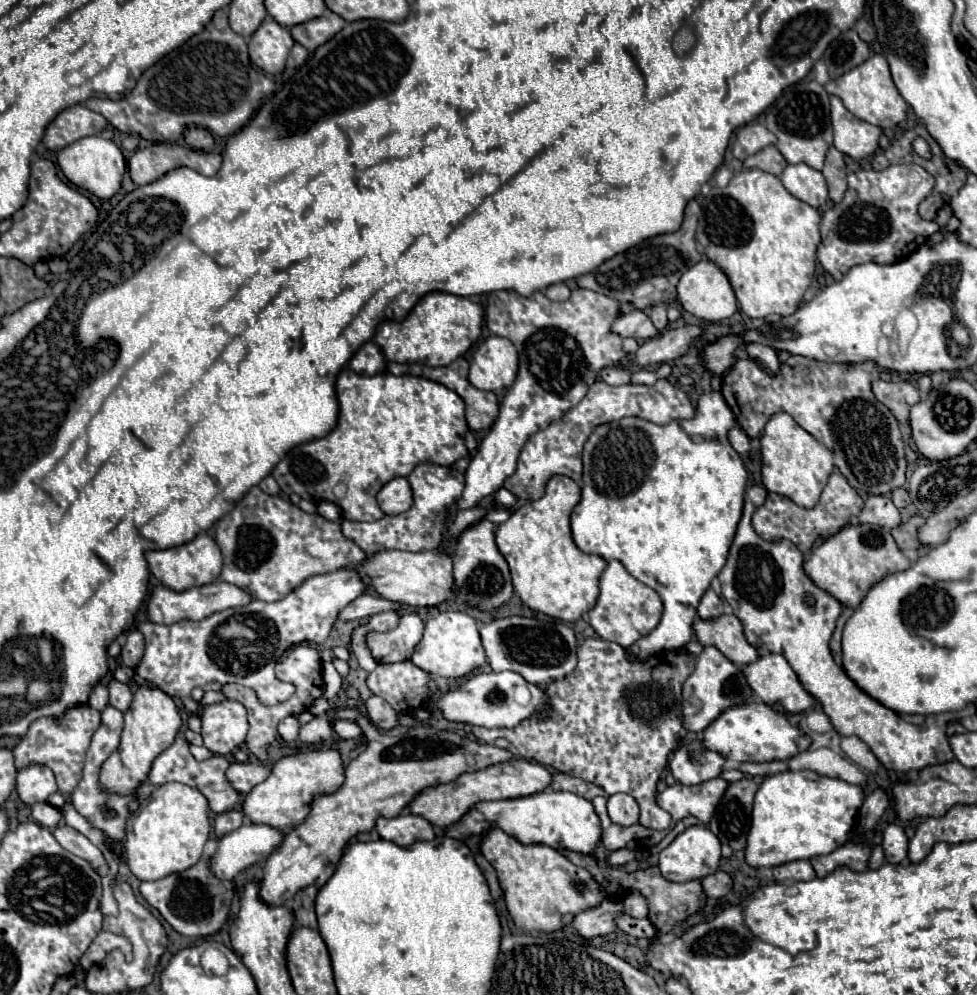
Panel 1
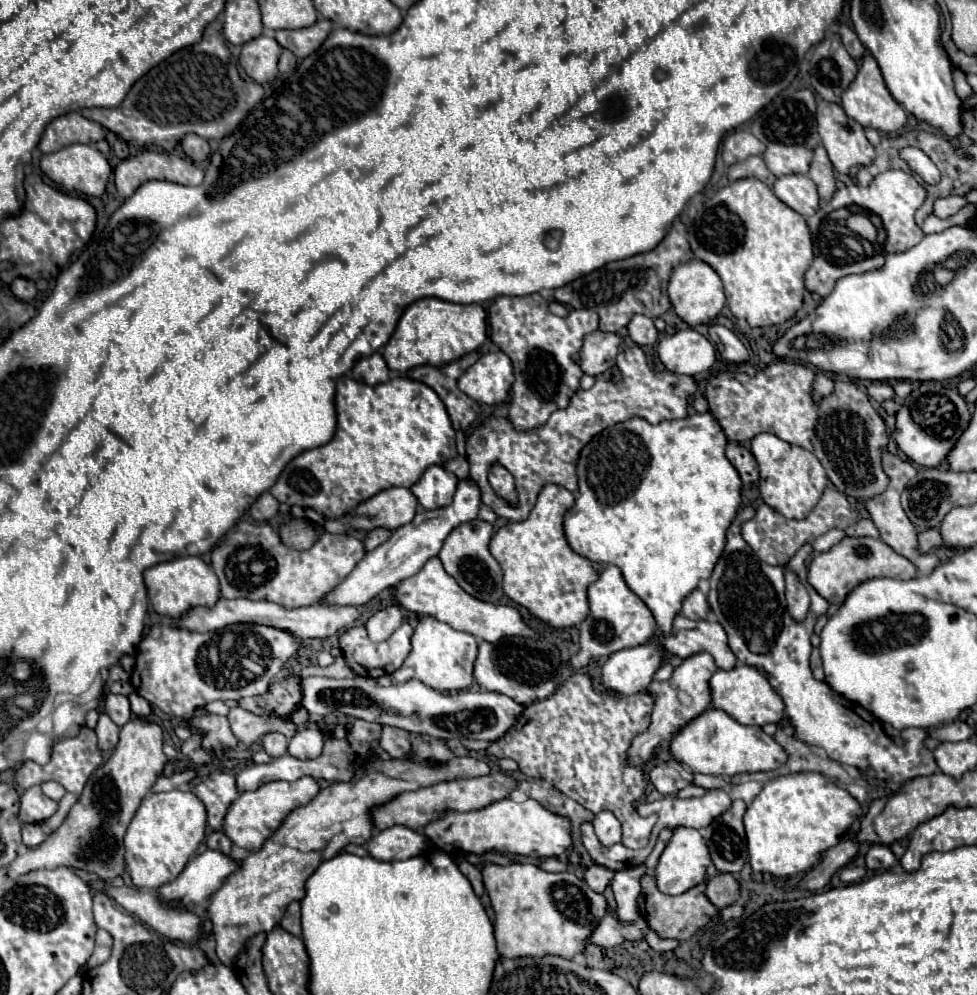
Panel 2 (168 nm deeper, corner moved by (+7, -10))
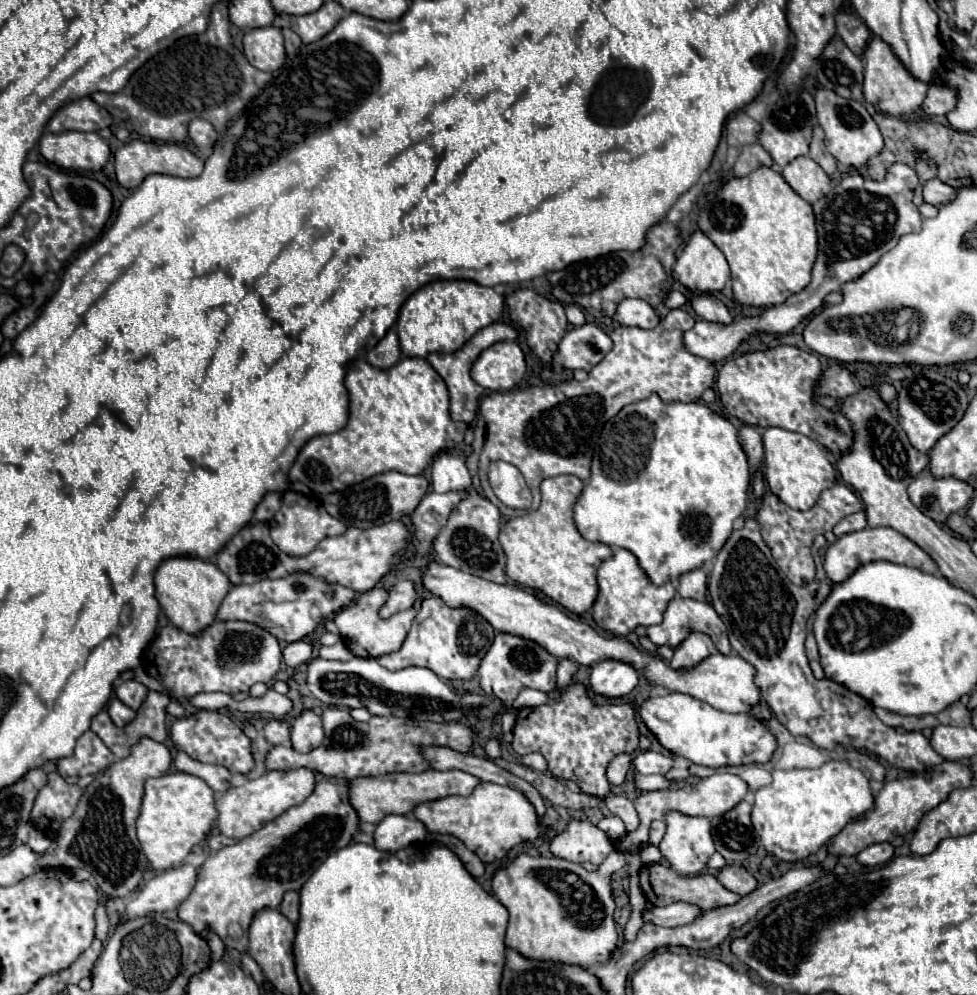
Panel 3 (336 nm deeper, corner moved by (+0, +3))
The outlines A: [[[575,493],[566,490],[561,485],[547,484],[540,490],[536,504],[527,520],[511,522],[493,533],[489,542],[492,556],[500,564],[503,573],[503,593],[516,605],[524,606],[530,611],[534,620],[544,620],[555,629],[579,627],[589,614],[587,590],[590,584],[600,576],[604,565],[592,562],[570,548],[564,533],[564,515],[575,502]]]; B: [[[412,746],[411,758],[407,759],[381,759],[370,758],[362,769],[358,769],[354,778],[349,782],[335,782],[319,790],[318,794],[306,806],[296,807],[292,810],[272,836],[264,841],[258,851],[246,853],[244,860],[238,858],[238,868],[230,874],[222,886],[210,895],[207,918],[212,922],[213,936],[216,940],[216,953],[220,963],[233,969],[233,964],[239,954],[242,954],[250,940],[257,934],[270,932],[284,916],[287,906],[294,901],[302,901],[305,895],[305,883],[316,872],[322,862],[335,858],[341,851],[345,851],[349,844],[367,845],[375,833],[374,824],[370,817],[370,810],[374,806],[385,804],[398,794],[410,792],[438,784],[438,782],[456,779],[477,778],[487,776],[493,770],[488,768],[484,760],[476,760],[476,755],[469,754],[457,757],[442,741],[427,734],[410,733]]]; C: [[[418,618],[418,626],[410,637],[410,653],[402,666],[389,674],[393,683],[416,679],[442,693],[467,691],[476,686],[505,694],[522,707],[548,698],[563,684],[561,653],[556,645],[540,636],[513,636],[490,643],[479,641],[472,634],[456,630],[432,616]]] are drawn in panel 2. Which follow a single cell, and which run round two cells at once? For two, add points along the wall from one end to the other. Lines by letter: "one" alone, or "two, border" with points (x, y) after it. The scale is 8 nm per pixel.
A: one
B: one
C: two, border (479, 641), (472, 668), (475, 685)

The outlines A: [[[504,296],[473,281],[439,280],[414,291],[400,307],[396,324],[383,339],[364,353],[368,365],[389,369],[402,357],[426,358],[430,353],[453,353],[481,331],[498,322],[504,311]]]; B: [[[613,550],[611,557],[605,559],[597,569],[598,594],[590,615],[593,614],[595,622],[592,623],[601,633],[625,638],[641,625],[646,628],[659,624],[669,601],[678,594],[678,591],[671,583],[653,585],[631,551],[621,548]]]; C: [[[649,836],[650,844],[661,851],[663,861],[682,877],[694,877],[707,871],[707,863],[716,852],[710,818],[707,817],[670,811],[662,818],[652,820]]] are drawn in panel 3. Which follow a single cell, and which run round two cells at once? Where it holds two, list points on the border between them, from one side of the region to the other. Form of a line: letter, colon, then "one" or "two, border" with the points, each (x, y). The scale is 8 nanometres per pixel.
A: two, border (393, 326), (398, 341), (403, 356)
B: one
C: two, border (662, 817), (666, 827), (658, 846)

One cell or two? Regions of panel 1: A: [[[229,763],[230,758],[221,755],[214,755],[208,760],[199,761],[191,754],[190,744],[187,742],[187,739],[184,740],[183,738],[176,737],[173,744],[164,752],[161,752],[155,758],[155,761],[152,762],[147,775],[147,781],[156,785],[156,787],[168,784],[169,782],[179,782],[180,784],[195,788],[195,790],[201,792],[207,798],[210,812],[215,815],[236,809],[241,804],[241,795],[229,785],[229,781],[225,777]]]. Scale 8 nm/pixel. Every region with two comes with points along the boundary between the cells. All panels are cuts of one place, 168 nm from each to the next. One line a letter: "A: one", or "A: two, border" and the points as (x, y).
A: one

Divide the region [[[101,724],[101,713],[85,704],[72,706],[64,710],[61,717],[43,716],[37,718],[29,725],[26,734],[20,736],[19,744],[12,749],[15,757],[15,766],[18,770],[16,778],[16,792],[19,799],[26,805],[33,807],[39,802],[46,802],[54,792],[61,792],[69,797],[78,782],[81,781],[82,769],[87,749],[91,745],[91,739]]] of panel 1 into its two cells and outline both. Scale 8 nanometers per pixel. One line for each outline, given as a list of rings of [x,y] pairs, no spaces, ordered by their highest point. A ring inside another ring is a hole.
[[[85,704],[64,710],[61,717],[43,716],[29,725],[26,734],[20,736],[19,744],[12,749],[17,770],[31,764],[47,766],[55,775],[58,791],[69,797],[78,782],[91,739],[101,724],[101,713]]]
[[[31,764],[18,770],[16,792],[24,804],[33,807],[39,802],[46,802],[57,791],[55,775],[47,766]]]

